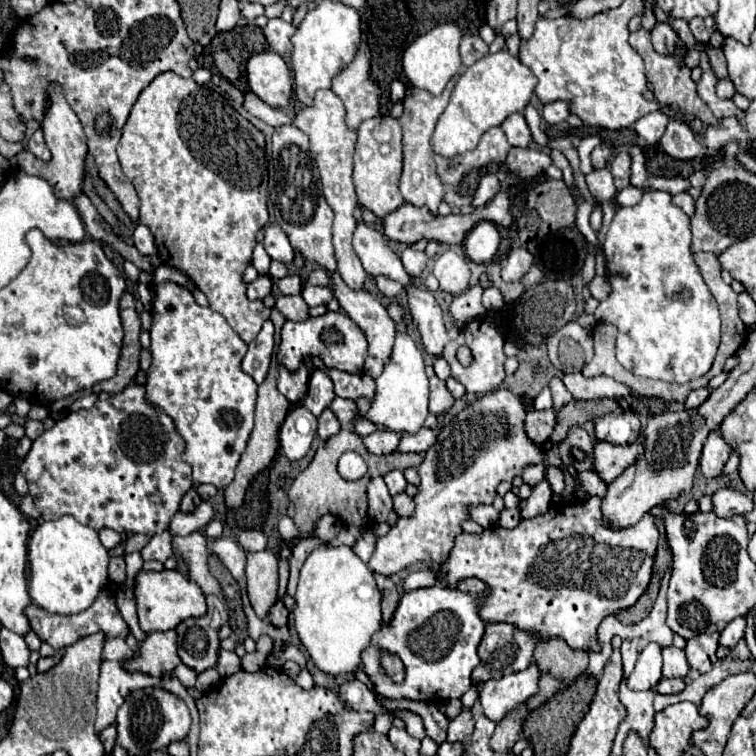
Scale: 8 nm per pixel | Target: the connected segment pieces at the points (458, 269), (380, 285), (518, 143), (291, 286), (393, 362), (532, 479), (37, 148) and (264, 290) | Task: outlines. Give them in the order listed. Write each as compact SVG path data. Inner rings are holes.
M453 249L443 251L437 259L435 259L435 267L433 267L433 275L439 281L439 289L451 293L453 297L463 293L465 289L469 289L469 265L467 259L457 255Z
M377 275L377 277L375 277L375 283L377 283L377 289L379 289L385 297L395 297L395 295L399 295L399 293L403 291L401 283L397 283L397 281L393 281L393 279L385 279L385 275Z
M513 113L509 115L501 129L505 131L507 135L507 141L513 145L513 147L521 147L521 149L527 149L531 143L533 143L533 135L531 135L531 129L523 117L523 113Z
M297 273L287 275L287 277L283 277L283 279L275 279L275 277L271 277L271 279L273 279L273 283L279 287L279 291L281 291L283 295L299 295L299 293L301 293L303 281L301 281L301 277L299 277Z
M397 333L389 365L375 379L375 383L377 383L375 401L367 413L367 419L383 425L395 433L415 435L423 427L423 423L429 415L429 379L425 375L423 355L407 333Z
M529 465L525 467L523 471L523 481L529 485L529 487L535 487L537 483L543 481L543 465Z
M37 129L37 131L33 133L33 137L29 139L27 151L31 151L35 157L39 157L39 159L43 159L43 161L49 161L49 159L51 159L51 153L49 153L45 141L43 141L43 131L41 131L41 129Z
M265 275L265 277L259 277L259 279L255 279L253 283L247 285L247 297L249 297L251 301L263 299L265 295L271 293L271 287L273 287L273 283L271 283L271 279L269 279L267 275Z

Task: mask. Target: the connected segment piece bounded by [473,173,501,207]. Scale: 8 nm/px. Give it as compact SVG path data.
M493 173L483 175L483 179L479 183L479 189L477 189L475 197L473 197L473 207L485 205L489 201L489 197L493 197L499 191L499 185L501 183L499 183L499 177L497 175L493 175Z

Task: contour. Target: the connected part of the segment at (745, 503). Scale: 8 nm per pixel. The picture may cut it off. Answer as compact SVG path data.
M719 489L713 493L713 511L719 517L747 515L749 511L753 511L753 507L753 499L737 489Z

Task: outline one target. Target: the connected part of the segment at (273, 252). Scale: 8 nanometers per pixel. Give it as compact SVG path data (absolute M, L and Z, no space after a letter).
M277 223L269 225L265 229L263 247L265 247L265 251L271 259L277 259L281 263L291 263L293 261L293 247L291 247L287 235L281 231L281 227L277 227Z

